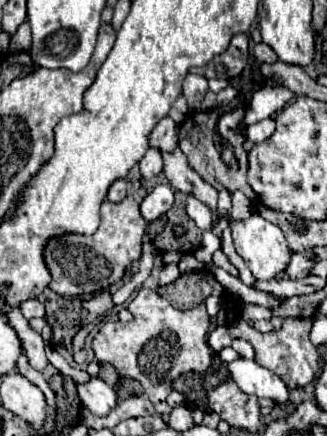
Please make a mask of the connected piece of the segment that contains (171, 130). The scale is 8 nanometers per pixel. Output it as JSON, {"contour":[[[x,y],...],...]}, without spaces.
{"contour":[[[170,116],[162,118],[154,126],[154,130],[150,132],[148,142],[150,142],[152,148],[158,148],[160,152],[174,152],[176,146],[178,146],[178,126],[176,126],[176,122]]]}

